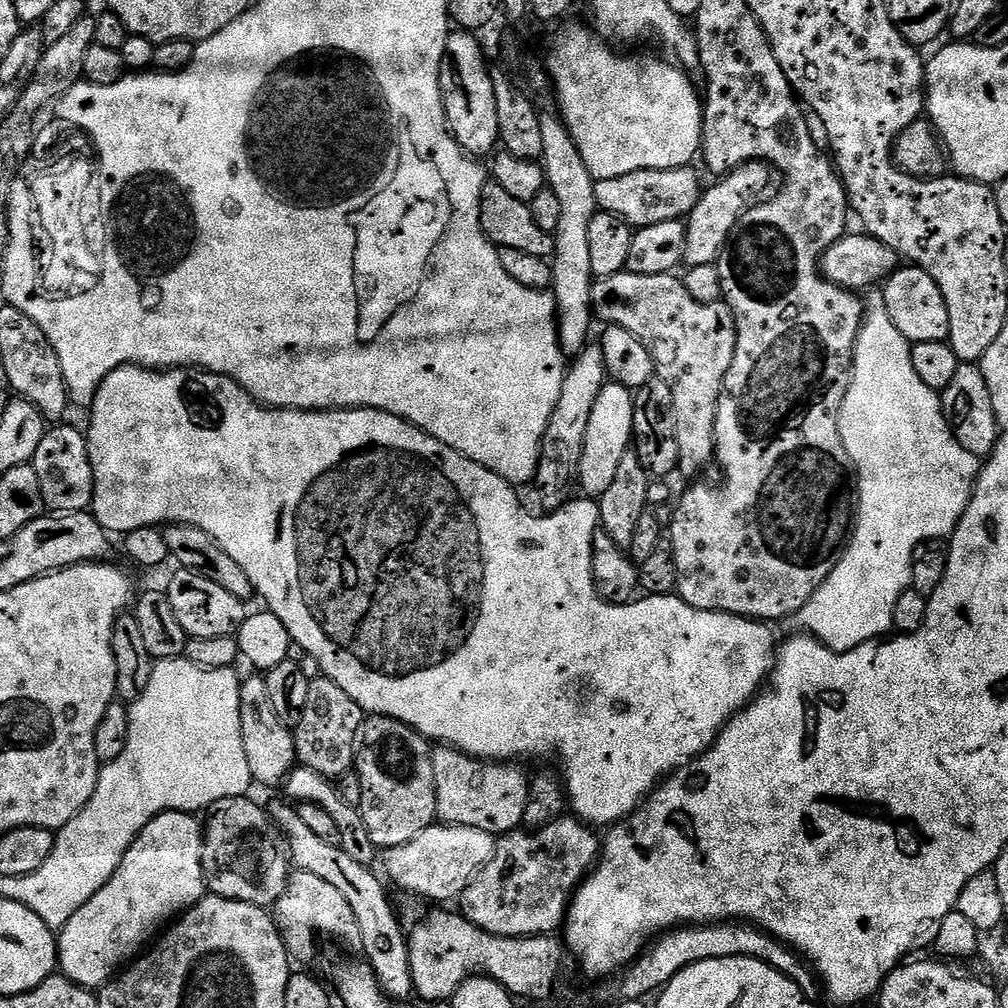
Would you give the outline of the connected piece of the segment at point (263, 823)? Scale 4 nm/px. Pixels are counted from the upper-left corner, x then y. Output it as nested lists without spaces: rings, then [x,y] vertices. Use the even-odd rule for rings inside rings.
[[[235,796],[214,802],[207,809],[207,816],[208,821],[205,819],[202,824],[202,870],[207,891],[214,896],[271,909],[282,898],[294,865],[288,854],[288,839],[268,815],[267,807],[263,803],[255,804],[248,796]]]

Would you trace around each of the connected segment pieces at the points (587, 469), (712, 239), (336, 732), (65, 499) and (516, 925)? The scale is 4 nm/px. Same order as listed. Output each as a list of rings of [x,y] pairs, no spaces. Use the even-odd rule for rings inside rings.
[[[609,382],[605,384],[602,393],[594,402],[593,413],[590,414],[589,425],[586,428],[585,445],[582,458],[579,459],[579,474],[577,483],[581,492],[589,499],[598,500],[606,492],[607,487],[614,482],[615,471],[622,458],[633,443],[635,395],[629,388]]]
[[[763,162],[743,164],[712,182],[716,184],[710,185],[709,188],[707,185],[701,191],[700,200],[686,217],[688,229],[684,264],[688,268],[715,264],[719,260],[721,252],[732,238],[736,224],[744,217],[744,213],[765,195],[763,192],[767,190],[772,176],[774,177],[773,169]]]
[[[323,674],[309,679],[310,691],[306,693],[306,707],[302,710],[302,722],[294,729],[296,738],[296,758],[303,767],[318,770],[318,774],[329,778],[339,778],[353,771],[358,755],[358,737],[363,729],[366,713],[364,709]]]
[[[68,422],[49,427],[42,442],[38,442],[38,450],[31,466],[34,474],[38,474],[38,486],[42,486],[44,507],[49,513],[86,512],[91,509],[94,470],[90,466],[88,437],[81,429],[79,432],[78,429],[71,428]]]
[[[572,814],[535,830],[505,832],[496,841],[494,858],[477,874],[475,880],[459,897],[459,911],[474,926],[499,936],[547,936],[555,933],[563,925],[568,914],[568,905],[576,894],[576,889],[584,883],[584,877],[597,867],[602,847],[601,837],[595,836],[593,829]]]

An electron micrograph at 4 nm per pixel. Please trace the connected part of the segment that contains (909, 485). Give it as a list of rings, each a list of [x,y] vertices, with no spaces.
[[[872,295],[876,296],[867,297],[864,324],[860,327],[860,333],[856,339],[856,356],[852,359],[852,387],[849,388],[840,411],[842,442],[846,446],[846,454],[850,454],[854,476],[858,481],[858,515],[855,517],[850,539],[845,547],[844,555],[840,557],[838,566],[834,566],[830,578],[826,578],[826,582],[822,582],[822,586],[818,586],[818,590],[808,599],[806,606],[802,606],[802,610],[798,610],[794,617],[794,623],[800,627],[797,629],[801,633],[815,636],[817,640],[835,652],[849,652],[862,646],[868,640],[879,640],[887,633],[884,631],[889,631],[892,628],[894,602],[898,602],[898,598],[902,598],[902,594],[909,591],[912,582],[914,550],[919,544],[927,540],[944,540],[951,537],[952,531],[956,529],[966,510],[966,506],[972,501],[972,490],[976,487],[976,480],[980,476],[982,467],[981,457],[970,454],[970,450],[966,450],[954,438],[952,427],[948,425],[948,419],[944,413],[944,401],[941,393],[937,389],[926,386],[926,382],[922,382],[922,378],[918,378],[918,370],[914,370],[914,362],[912,361],[913,345],[909,344],[902,334],[898,334],[898,326],[894,326],[894,322],[890,322],[890,314],[886,314],[883,295]]]

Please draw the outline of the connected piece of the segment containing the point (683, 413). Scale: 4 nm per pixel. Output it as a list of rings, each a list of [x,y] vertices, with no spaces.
[[[627,270],[592,285],[592,310],[597,321],[625,328],[646,346],[656,364],[655,375],[670,386],[674,422],[678,426],[679,475],[696,476],[716,454],[716,411],[722,382],[736,349],[736,316],[730,306],[703,304],[690,298],[679,275],[634,274]]]

